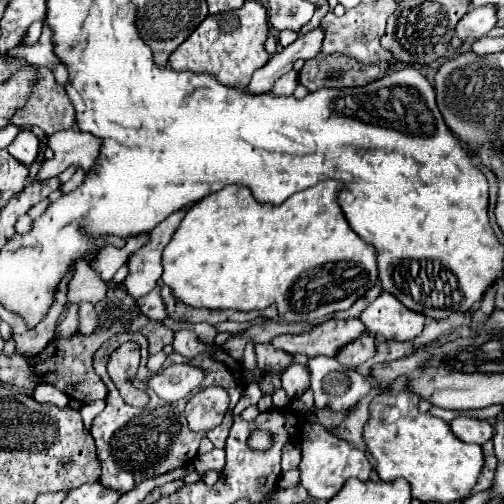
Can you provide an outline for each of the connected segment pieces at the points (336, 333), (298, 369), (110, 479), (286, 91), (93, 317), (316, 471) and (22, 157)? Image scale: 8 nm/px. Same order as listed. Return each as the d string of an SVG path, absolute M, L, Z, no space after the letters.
M328 318L308 332L276 336L270 344L288 354L304 354L306 358L336 356L342 344L348 344L362 332L366 332L366 326L358 318Z
M290 364L282 372L282 388L294 400L300 398L310 386L310 370L304 364Z
M134 332L116 334L114 338L106 340L94 354L94 370L102 378L102 382L108 386L108 404L106 404L104 412L100 412L92 422L92 436L96 440L98 460L102 464L100 484L104 488L112 488L120 494L130 492L134 486L138 486L140 482L144 482L148 478L156 478L170 470L190 464L198 454L198 446L204 436L204 434L192 432L188 428L188 422L184 418L186 400L168 404L162 398L158 398L154 392L150 394L150 404L146 408L132 408L122 400L120 392L116 390L116 386L112 384L112 380L106 372L106 364L108 364L110 354L128 340L136 342L140 346L142 360L148 360L146 338L142 338L142 334L134 334Z
M290 70L290 72L286 72L286 74L274 84L272 92L274 92L276 96L278 96L278 94L290 96L290 94L296 90L296 86L298 86L298 74L296 74L296 70Z
M82 302L80 304L80 332L84 336L92 334L98 328L98 314L94 310L94 304Z
M316 422L304 424L301 451L302 459L298 466L300 468L300 484L308 490L308 494L312 498L318 498L318 500L330 500L332 496L336 496L348 478L368 480L368 476L372 472L372 464L370 464L366 452L356 450L352 444L334 436L322 424L316 424Z
M22 130L16 140L8 146L8 152L24 166L30 166L38 156L38 138L32 130Z

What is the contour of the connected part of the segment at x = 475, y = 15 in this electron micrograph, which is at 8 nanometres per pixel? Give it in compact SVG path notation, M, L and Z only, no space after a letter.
M472 8L456 26L456 36L460 40L478 40L486 36L496 26L494 8Z

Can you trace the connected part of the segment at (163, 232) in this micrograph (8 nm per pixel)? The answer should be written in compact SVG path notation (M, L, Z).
M186 210L176 212L174 216L168 216L162 224L158 224L154 232L150 232L148 242L130 256L124 288L132 298L146 296L156 288L162 276L162 250L170 242L170 236L178 228L184 212Z

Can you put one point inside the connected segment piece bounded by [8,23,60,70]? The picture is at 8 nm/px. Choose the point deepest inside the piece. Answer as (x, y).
(41, 53)

